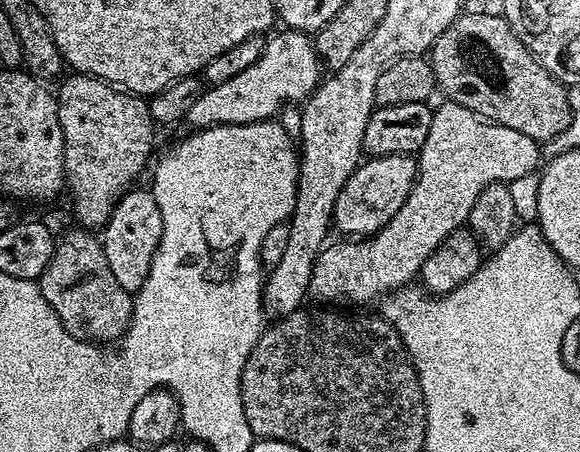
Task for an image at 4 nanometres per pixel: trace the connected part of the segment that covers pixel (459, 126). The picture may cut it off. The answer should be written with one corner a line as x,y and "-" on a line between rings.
443,101
442,105
435,107
431,129
428,130
424,146
417,155
417,180
404,206
372,237
325,245
313,264
309,293
320,299
317,301
321,303
346,306
342,304
362,304
374,299
377,301
395,289
409,285
413,281
411,279
421,273
424,262
440,242
467,223
471,208
481,190
488,185
511,183
529,177
537,171
540,148
539,141
518,130
492,123
459,103

